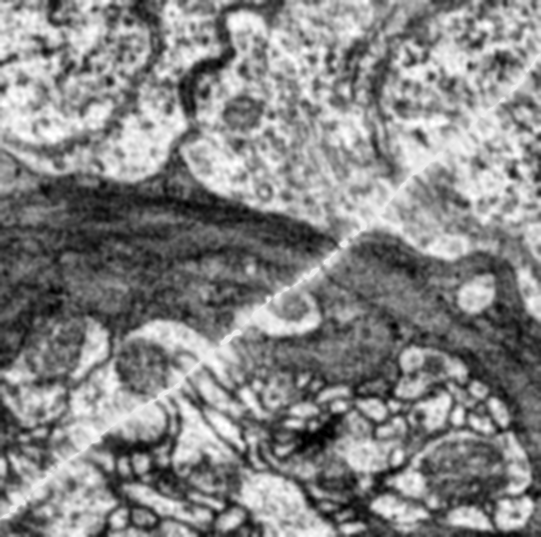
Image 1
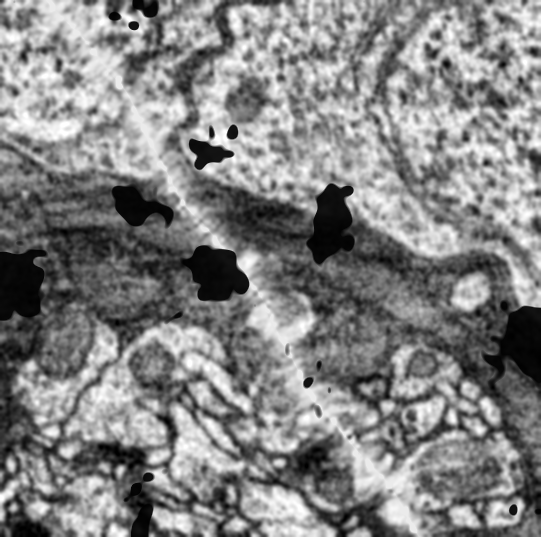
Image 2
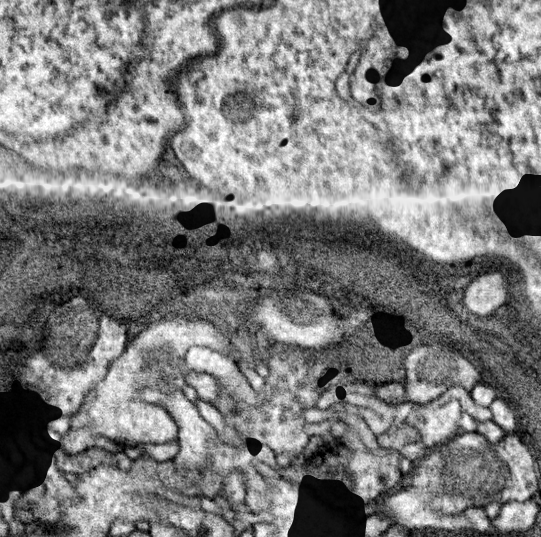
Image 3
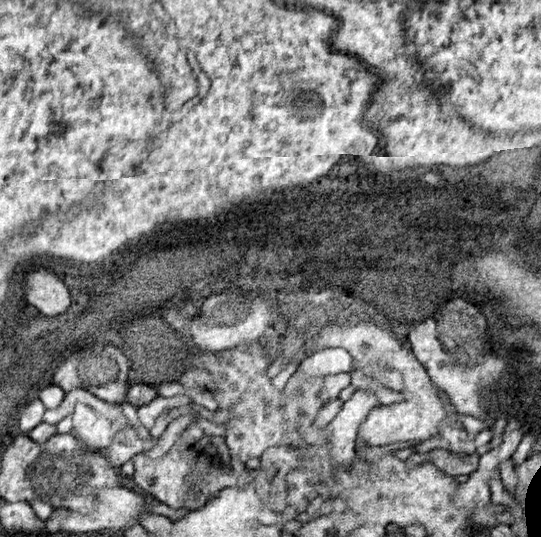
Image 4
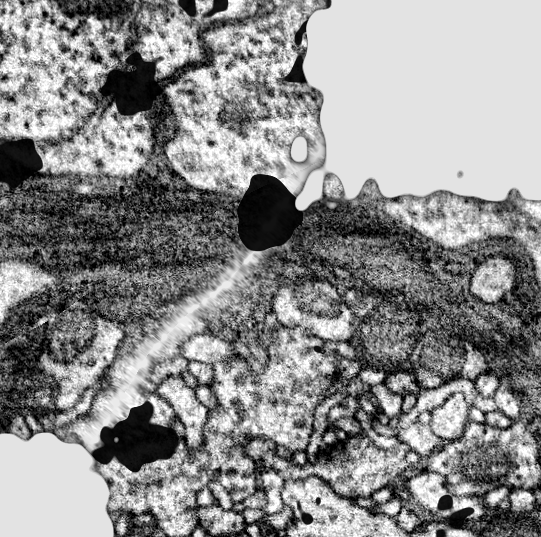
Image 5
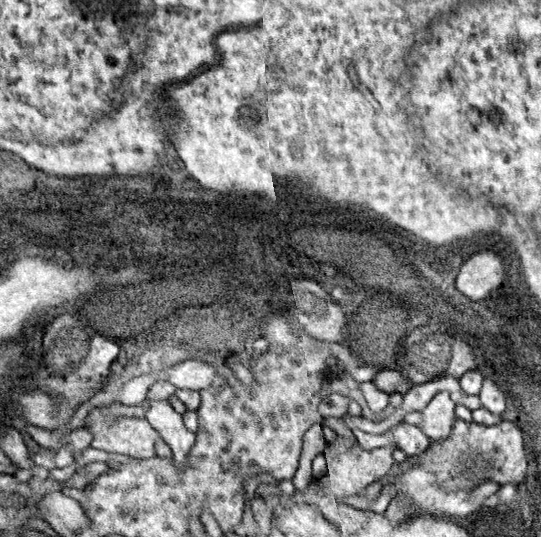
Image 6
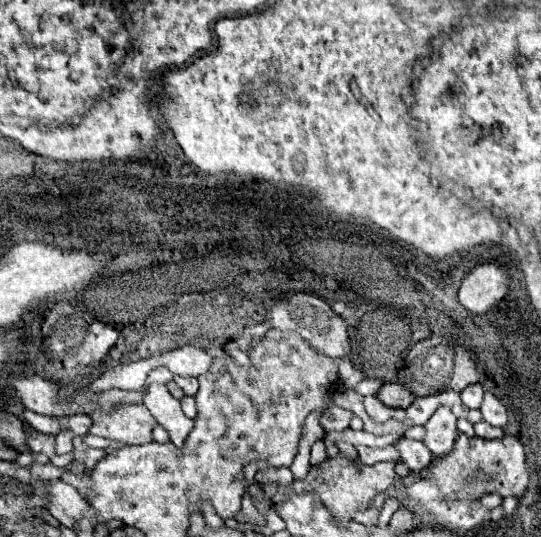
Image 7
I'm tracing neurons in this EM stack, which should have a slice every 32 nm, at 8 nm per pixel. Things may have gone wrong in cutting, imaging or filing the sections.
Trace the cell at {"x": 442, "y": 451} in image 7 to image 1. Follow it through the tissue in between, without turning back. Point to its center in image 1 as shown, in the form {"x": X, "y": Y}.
{"x": 428, "y": 416}

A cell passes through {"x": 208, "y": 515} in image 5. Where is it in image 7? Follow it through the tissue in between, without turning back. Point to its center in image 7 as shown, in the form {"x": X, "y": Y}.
{"x": 224, "y": 536}

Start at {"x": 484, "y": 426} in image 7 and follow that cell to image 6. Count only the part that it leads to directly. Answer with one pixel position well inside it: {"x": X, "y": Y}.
{"x": 482, "y": 416}

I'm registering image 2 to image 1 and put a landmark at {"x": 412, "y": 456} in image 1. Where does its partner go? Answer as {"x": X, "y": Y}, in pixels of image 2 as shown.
{"x": 402, "y": 457}

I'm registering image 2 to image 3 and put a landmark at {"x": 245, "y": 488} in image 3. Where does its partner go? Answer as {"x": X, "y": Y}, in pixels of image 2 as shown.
{"x": 239, "y": 494}

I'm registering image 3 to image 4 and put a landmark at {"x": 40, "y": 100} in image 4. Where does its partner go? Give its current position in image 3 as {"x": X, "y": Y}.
{"x": 506, "y": 101}

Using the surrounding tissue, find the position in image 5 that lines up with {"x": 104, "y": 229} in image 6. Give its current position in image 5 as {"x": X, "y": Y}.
{"x": 90, "y": 227}

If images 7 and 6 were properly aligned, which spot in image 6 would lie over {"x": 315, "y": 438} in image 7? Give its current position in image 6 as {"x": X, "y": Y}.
{"x": 316, "y": 452}

